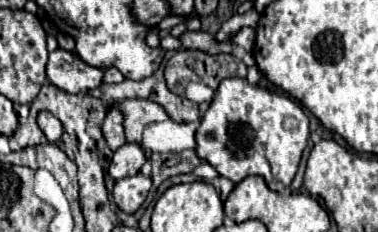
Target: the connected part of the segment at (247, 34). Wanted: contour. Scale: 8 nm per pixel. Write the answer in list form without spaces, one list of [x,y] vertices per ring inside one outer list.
[[[242,27],[236,35],[230,37],[230,41],[232,41],[234,45],[242,47],[244,51],[252,51],[252,47],[254,47],[254,37],[256,37],[256,33],[254,33],[252,27]]]

